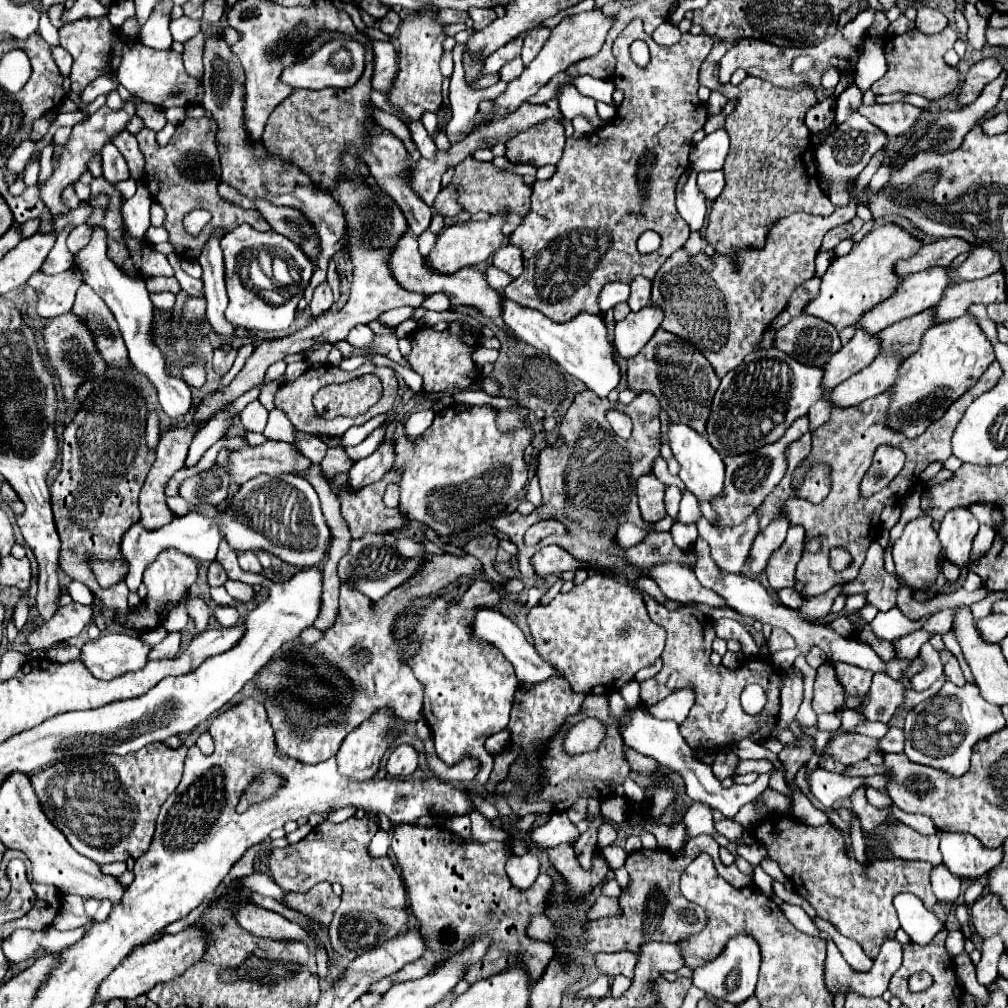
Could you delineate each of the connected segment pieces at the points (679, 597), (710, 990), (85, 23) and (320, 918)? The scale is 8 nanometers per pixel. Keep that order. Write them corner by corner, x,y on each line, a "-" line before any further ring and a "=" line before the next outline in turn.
662,563
662,565
656,565
652,569
650,577
660,585
662,593
670,601
678,601
678,603
698,601
698,603
710,605
712,609
728,607
724,597
714,595
706,587
702,587
700,581
696,579
694,571
690,567
680,565
680,563
=
736,937
728,941
728,947
724,949
722,955
718,955
714,961
708,961
702,967
694,969
694,985
702,989
708,997
728,1001
732,1005
744,1003
748,997
754,995
756,989
756,979
758,979
758,969
760,969
760,949
758,943
752,941
750,937
=
108,17
96,19
80,19
78,23
70,23
60,27
60,45
72,55
74,65
70,71
72,91
80,95
88,83
98,79
100,75
112,75
116,65
122,59
122,39
118,37
118,29
108,21
=
322,881
308,893
284,893
284,905
314,919
316,923
320,923
320,927
328,927
334,911
340,905
340,897
334,895
330,883

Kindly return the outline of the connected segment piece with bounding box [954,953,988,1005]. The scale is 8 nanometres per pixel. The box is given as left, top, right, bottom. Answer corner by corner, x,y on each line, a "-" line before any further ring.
960,953
960,955
954,959
954,965
956,965
956,973
958,973
958,979
960,979
960,983
964,985
964,989
966,989
968,993
972,993
972,995
978,999
978,1003
982,1003
982,1005
988,1003
988,991
986,991
984,985
980,985
980,983
976,981
974,965
972,965
968,953

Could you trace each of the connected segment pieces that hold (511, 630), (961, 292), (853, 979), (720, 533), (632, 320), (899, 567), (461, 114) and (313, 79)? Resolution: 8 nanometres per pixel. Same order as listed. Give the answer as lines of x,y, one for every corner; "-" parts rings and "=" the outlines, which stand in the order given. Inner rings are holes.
478,609
476,611
476,617
474,617
474,633
494,645
494,647
500,647
500,653
514,665
516,669
516,677
520,683
538,683
538,681
544,681
552,675
558,675
558,671
552,671
552,667
548,667
548,663
544,663
538,653
534,651
534,647
526,641
524,633
518,629
516,623
512,623
508,617
504,617
500,611
492,611
492,609
=
996,271
984,279
964,281
950,285
944,291
944,299
936,307
936,323
956,319
968,311
970,303
1002,303
1006,301
1006,279
1004,271
=
828,939
828,957
826,957
826,967
824,967
824,981
826,981
826,989
830,991
832,997
836,997
838,993
842,995
848,995
848,993
858,993
858,995
864,995
864,997
882,997
884,991
888,991
888,983
892,979
892,975
900,969
902,965
902,945
896,941
896,939
888,939
884,943
884,947
880,949
880,955
876,957
874,961
874,967
872,971
868,973
860,973
860,971
854,971
842,957
840,949
834,945
832,939
=
750,515
746,523
736,527
712,527
706,519
700,519
696,525
700,537
704,537
710,545
712,561
724,573
742,573
752,541
758,533
758,517
=
648,305
638,313
630,313
624,321
616,323
614,341
612,341
612,345
616,347
616,355
620,359
634,357
660,327
662,317
664,315
658,307
=
922,515
918,519
912,519
904,527
902,537
894,543
894,549
892,549
892,557
894,557
894,563
896,563
896,573
902,577
904,583
912,585
912,589
918,591
918,593
934,589
938,573
942,573
946,579
956,581
958,575
960,575
960,569
952,567
952,563
948,563
946,559
940,559
940,551
942,551
942,547
938,543
938,533
932,527
932,517
=
456,43
452,55
454,55
454,73
450,81
450,109
452,109
452,119
446,125
446,137
450,143
458,143
468,135
472,129
474,117
478,113
478,105
484,99
496,99
500,97
508,83
500,81
486,89
475,90
466,83
464,79
464,69
462,69
462,51
466,49
466,43
=
352,37
334,39
334,41
324,43
312,57
300,59
300,61
296,61
294,65
284,67
282,73
280,73
280,79
282,79
282,83
286,83
286,85
292,87
292,89
318,91
318,89
326,89
326,87
342,87
342,89
344,89
344,87
352,87
352,85
360,79
360,75
362,75
362,71
364,71
364,55
366,55
366,49
364,49
364,45
358,43
356,39
352,39
-
340,47
346,47
346,49
352,53
354,65
352,65
348,71
336,71
336,69
330,65
330,55
332,55
336,49
340,49

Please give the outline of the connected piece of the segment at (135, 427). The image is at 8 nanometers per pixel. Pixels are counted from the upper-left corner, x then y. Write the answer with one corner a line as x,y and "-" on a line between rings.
102,383
100,391
94,391
80,413
66,425
62,469
50,487
54,521
62,539
62,571
70,579
88,585
96,598
113,610
119,623
125,621
128,613
128,587
122,579
116,585
102,589
90,569
90,559
118,561
122,557
122,535
140,521
138,495
156,459
154,451
148,451
146,447
144,429
146,403
138,399
134,391
128,391
124,383

